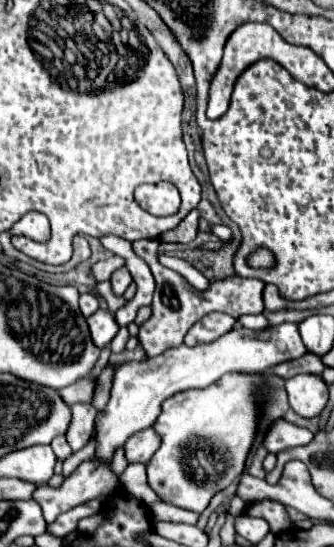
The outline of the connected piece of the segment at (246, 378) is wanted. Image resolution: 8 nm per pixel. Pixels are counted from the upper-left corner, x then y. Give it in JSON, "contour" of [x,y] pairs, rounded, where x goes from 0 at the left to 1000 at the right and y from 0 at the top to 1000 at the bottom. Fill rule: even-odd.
{"contour":[[[689,680],[611,713],[551,713],[485,739],[485,757],[461,775],[467,790],[485,797],[485,812],[437,852],[443,885],[485,910],[485,918],[599,940],[617,932],[647,899],[683,892],[707,874],[719,874],[772,790],[796,709],[796,684]],[[593,801],[635,808],[635,826],[647,826],[665,845],[665,870],[647,881],[605,888],[593,888],[557,859],[557,841],[569,830],[563,812]]]}

